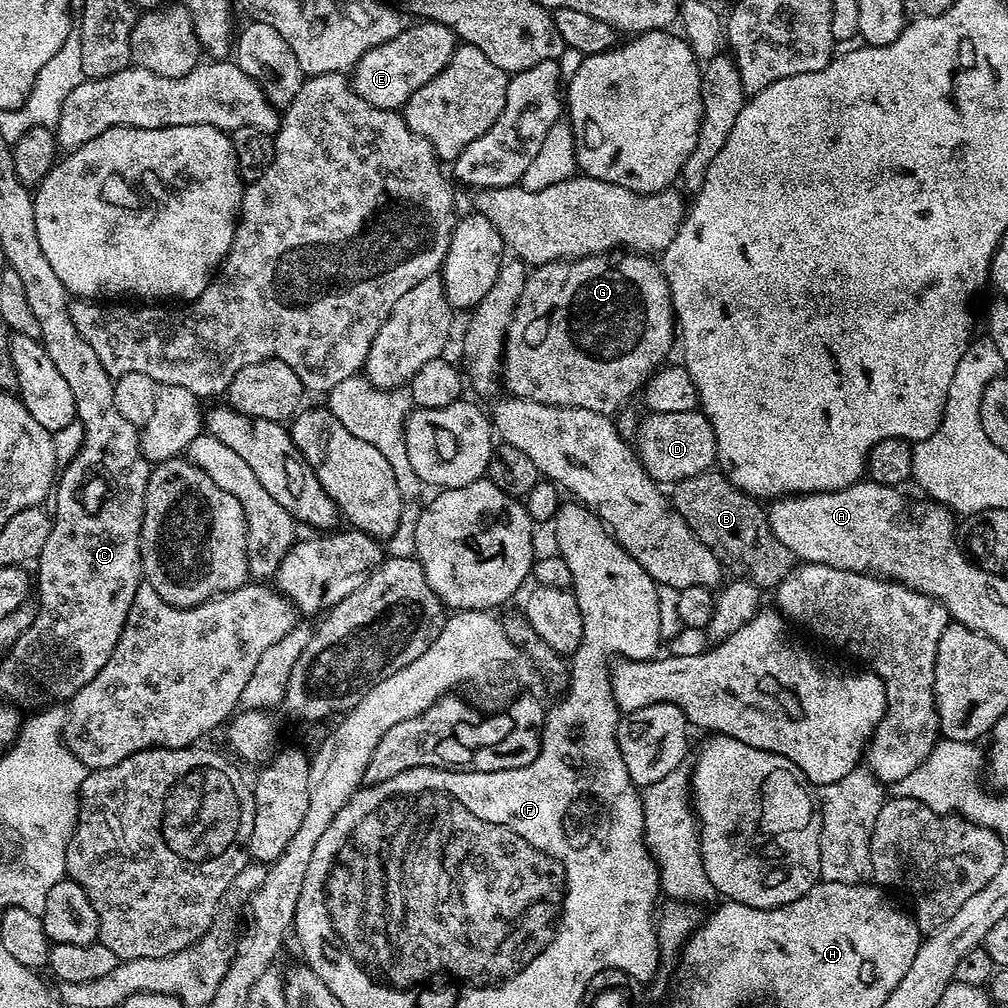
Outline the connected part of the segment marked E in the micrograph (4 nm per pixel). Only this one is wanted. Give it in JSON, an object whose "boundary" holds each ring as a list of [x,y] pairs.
{"boundary":[[[432,20],[416,22],[413,28],[405,32],[397,31],[389,41],[362,54],[350,72],[352,89],[358,98],[370,102],[370,106],[378,106],[382,110],[403,109],[414,90],[422,90],[430,78],[434,78],[448,65],[457,47],[456,35],[446,26],[435,24]]]}

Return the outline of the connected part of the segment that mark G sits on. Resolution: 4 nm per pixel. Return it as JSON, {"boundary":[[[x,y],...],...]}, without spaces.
{"boundary":[[[613,250],[599,252],[597,256],[577,256],[575,260],[555,260],[549,264],[535,265],[529,271],[526,286],[522,286],[522,298],[518,298],[516,313],[508,327],[508,336],[504,340],[504,362],[502,365],[502,384],[513,396],[521,400],[533,400],[550,406],[570,406],[582,410],[594,410],[603,416],[615,417],[616,411],[641,391],[642,385],[653,372],[657,371],[669,359],[668,351],[674,348],[678,336],[676,317],[672,311],[672,295],[668,289],[668,280],[664,277],[664,269],[656,264],[651,255],[631,250]]]}

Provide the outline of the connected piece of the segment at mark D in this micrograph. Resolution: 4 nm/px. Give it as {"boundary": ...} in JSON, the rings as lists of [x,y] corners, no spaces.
{"boundary":[[[703,411],[682,414],[648,412],[636,432],[634,452],[651,480],[660,486],[671,486],[709,471],[717,463],[716,435]]]}

